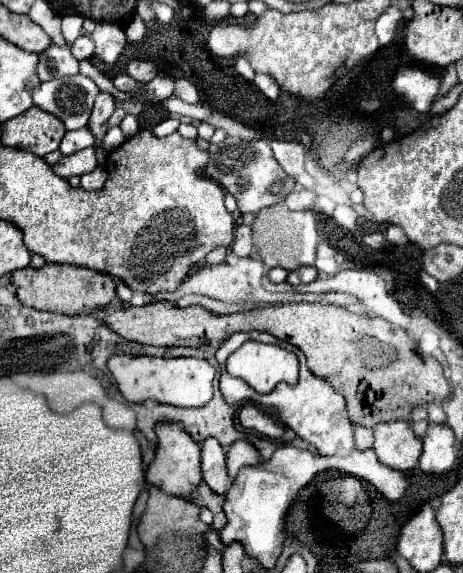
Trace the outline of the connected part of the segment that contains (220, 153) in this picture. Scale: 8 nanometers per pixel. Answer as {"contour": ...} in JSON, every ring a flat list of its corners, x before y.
{"contour":[[227,137,221,145,209,147,209,163,205,167,205,175,221,183,227,193,237,199,241,213,257,213,263,207,283,203,285,197,297,189,295,179,281,169,265,139,243,141,239,137]]}

